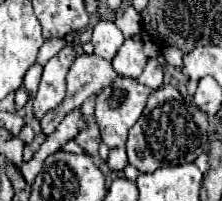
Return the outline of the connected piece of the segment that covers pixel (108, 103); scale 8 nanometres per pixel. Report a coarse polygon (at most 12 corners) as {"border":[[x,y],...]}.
{"border":[[119,76],[95,102],[101,140],[123,148],[151,88]]}

